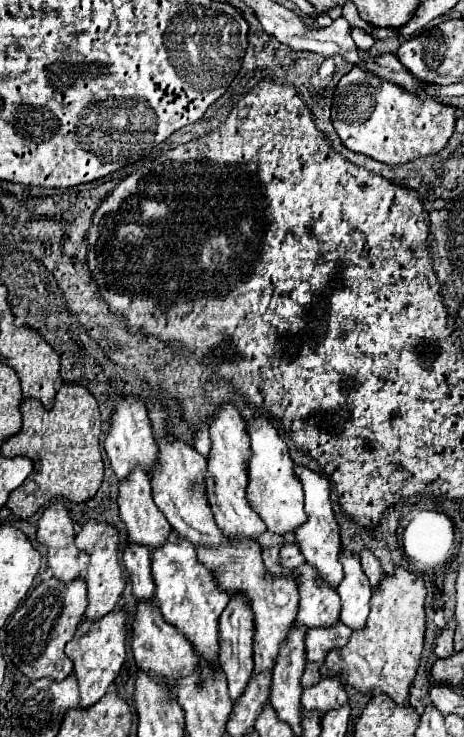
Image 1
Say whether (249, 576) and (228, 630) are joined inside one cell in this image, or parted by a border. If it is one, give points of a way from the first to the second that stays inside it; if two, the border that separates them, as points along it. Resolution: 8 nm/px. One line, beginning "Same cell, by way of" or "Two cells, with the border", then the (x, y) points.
Two cells, with the border (230, 596), (236, 593), (244, 594), (248, 598), (249, 606), (252, 609), (253, 621), (255, 622), (255, 638), (254, 644), (252, 644), (254, 672)

